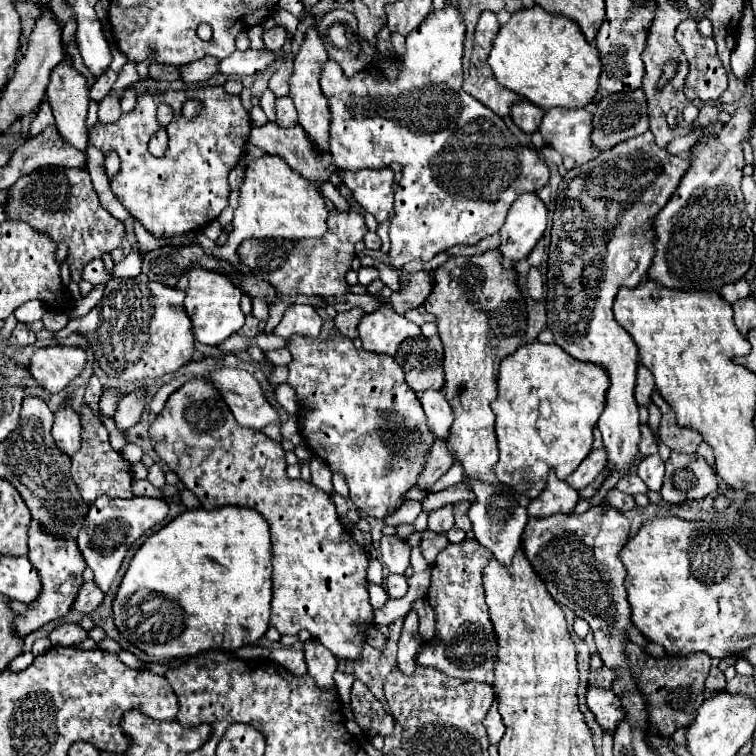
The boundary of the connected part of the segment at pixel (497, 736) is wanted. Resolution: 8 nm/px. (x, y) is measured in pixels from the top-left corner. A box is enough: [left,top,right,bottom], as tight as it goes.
[483,704,505,744]

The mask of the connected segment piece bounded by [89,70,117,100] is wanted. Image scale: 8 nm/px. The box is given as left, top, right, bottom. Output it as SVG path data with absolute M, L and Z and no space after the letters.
M107 70L93 86L91 86L91 92L89 92L89 98L91 100L103 100L109 92L111 92L111 84L115 84L117 80L117 74L113 70Z

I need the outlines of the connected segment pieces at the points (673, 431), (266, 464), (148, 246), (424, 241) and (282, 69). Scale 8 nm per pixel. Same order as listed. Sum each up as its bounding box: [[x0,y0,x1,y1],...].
[[659,410,701,454],[149,378,373,660],[133,222,171,252],[321,4,549,268],[269,58,293,96]]

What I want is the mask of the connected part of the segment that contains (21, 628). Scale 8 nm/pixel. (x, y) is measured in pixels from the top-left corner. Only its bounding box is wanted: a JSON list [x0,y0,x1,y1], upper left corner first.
[11,522,87,638]

